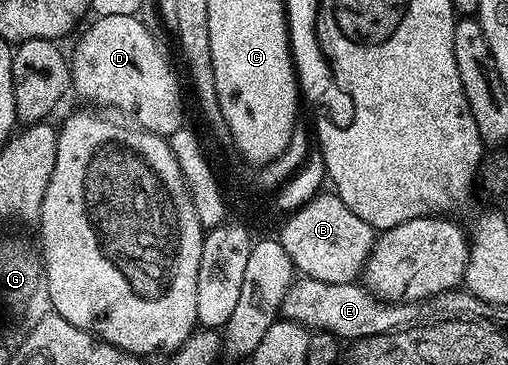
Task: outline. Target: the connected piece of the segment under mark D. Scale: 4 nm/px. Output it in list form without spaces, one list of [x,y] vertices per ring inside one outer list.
[[[96,16],[93,24],[79,33],[80,41],[76,49],[70,52],[70,88],[84,100],[92,104],[101,104],[104,108],[121,108],[133,116],[133,121],[147,132],[162,137],[170,137],[185,123],[184,104],[180,101],[180,84],[172,73],[166,57],[156,45],[157,37],[148,31],[136,16]]]

